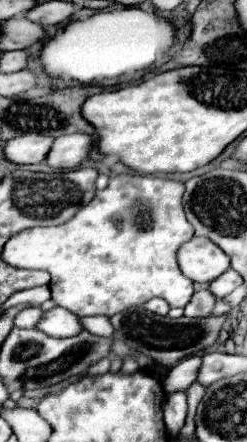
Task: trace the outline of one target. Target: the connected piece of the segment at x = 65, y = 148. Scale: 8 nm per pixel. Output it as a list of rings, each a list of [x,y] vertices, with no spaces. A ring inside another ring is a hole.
[[[72,134],[72,136],[60,136],[54,140],[46,164],[50,168],[76,168],[88,158],[88,150],[92,148],[92,136],[88,134]]]

